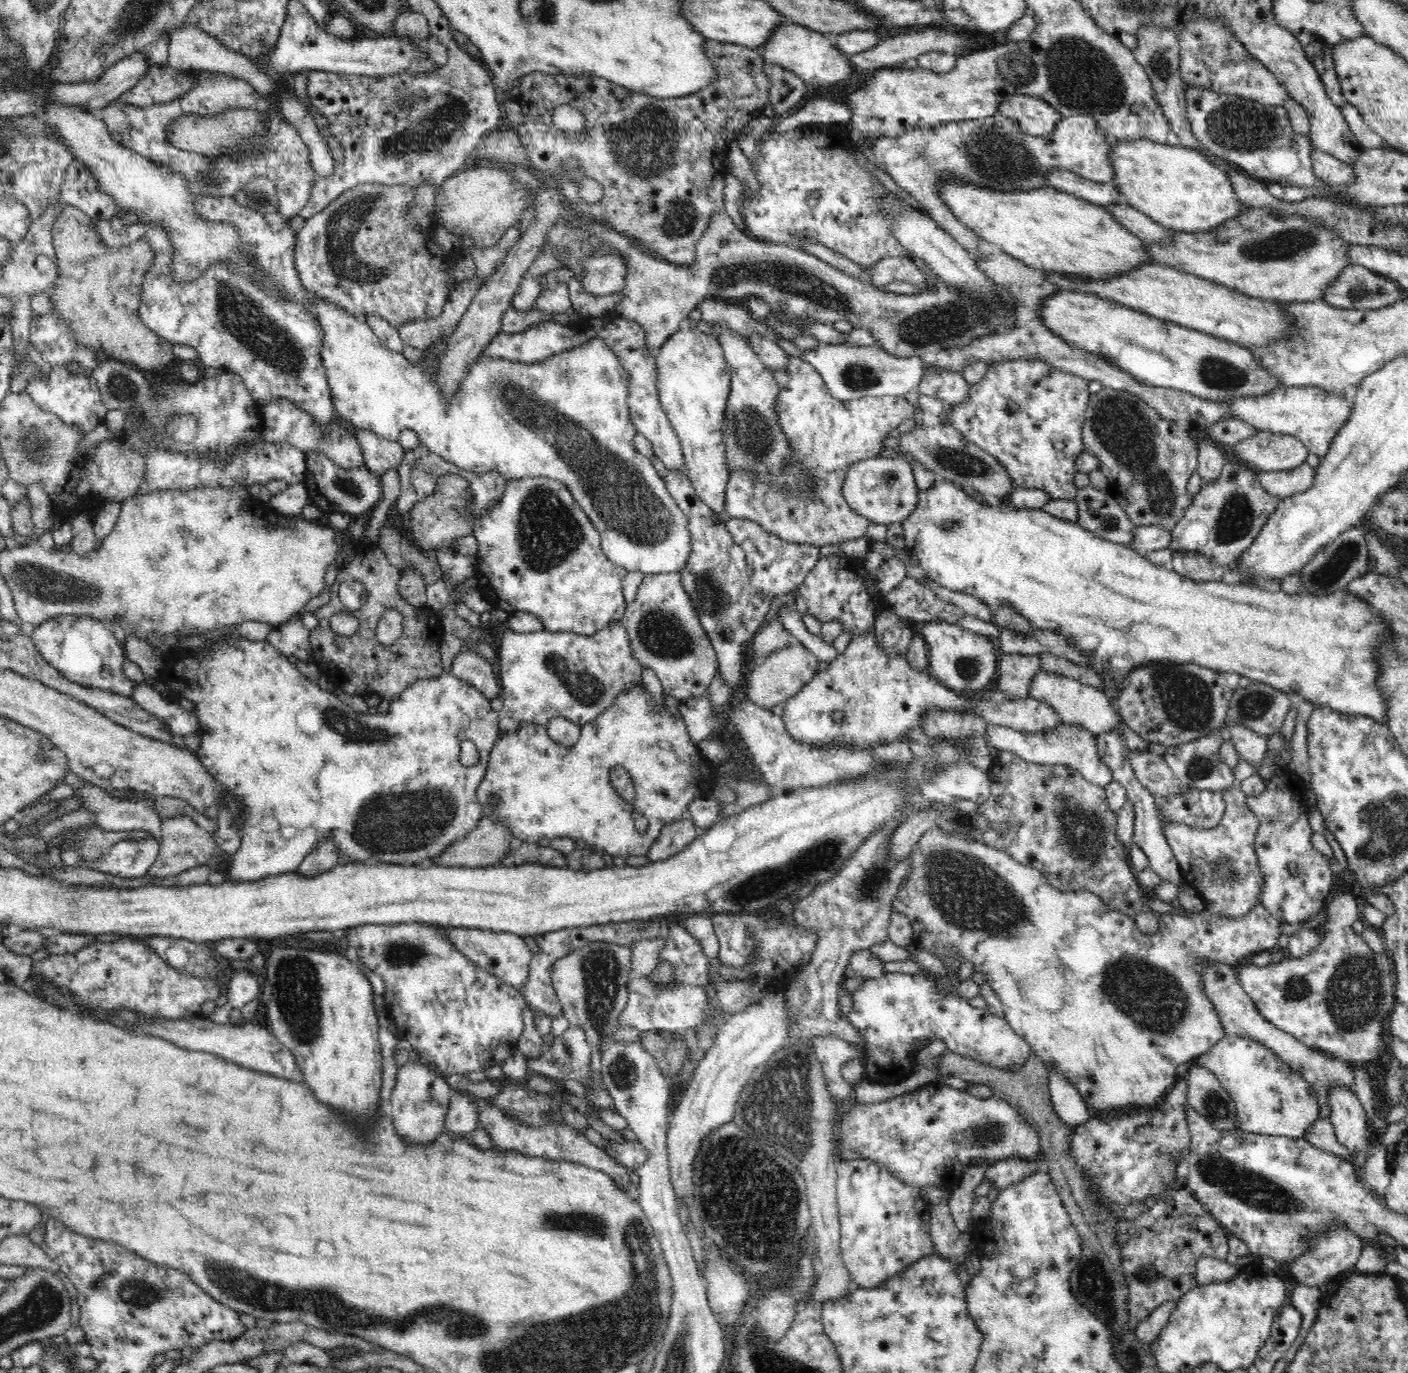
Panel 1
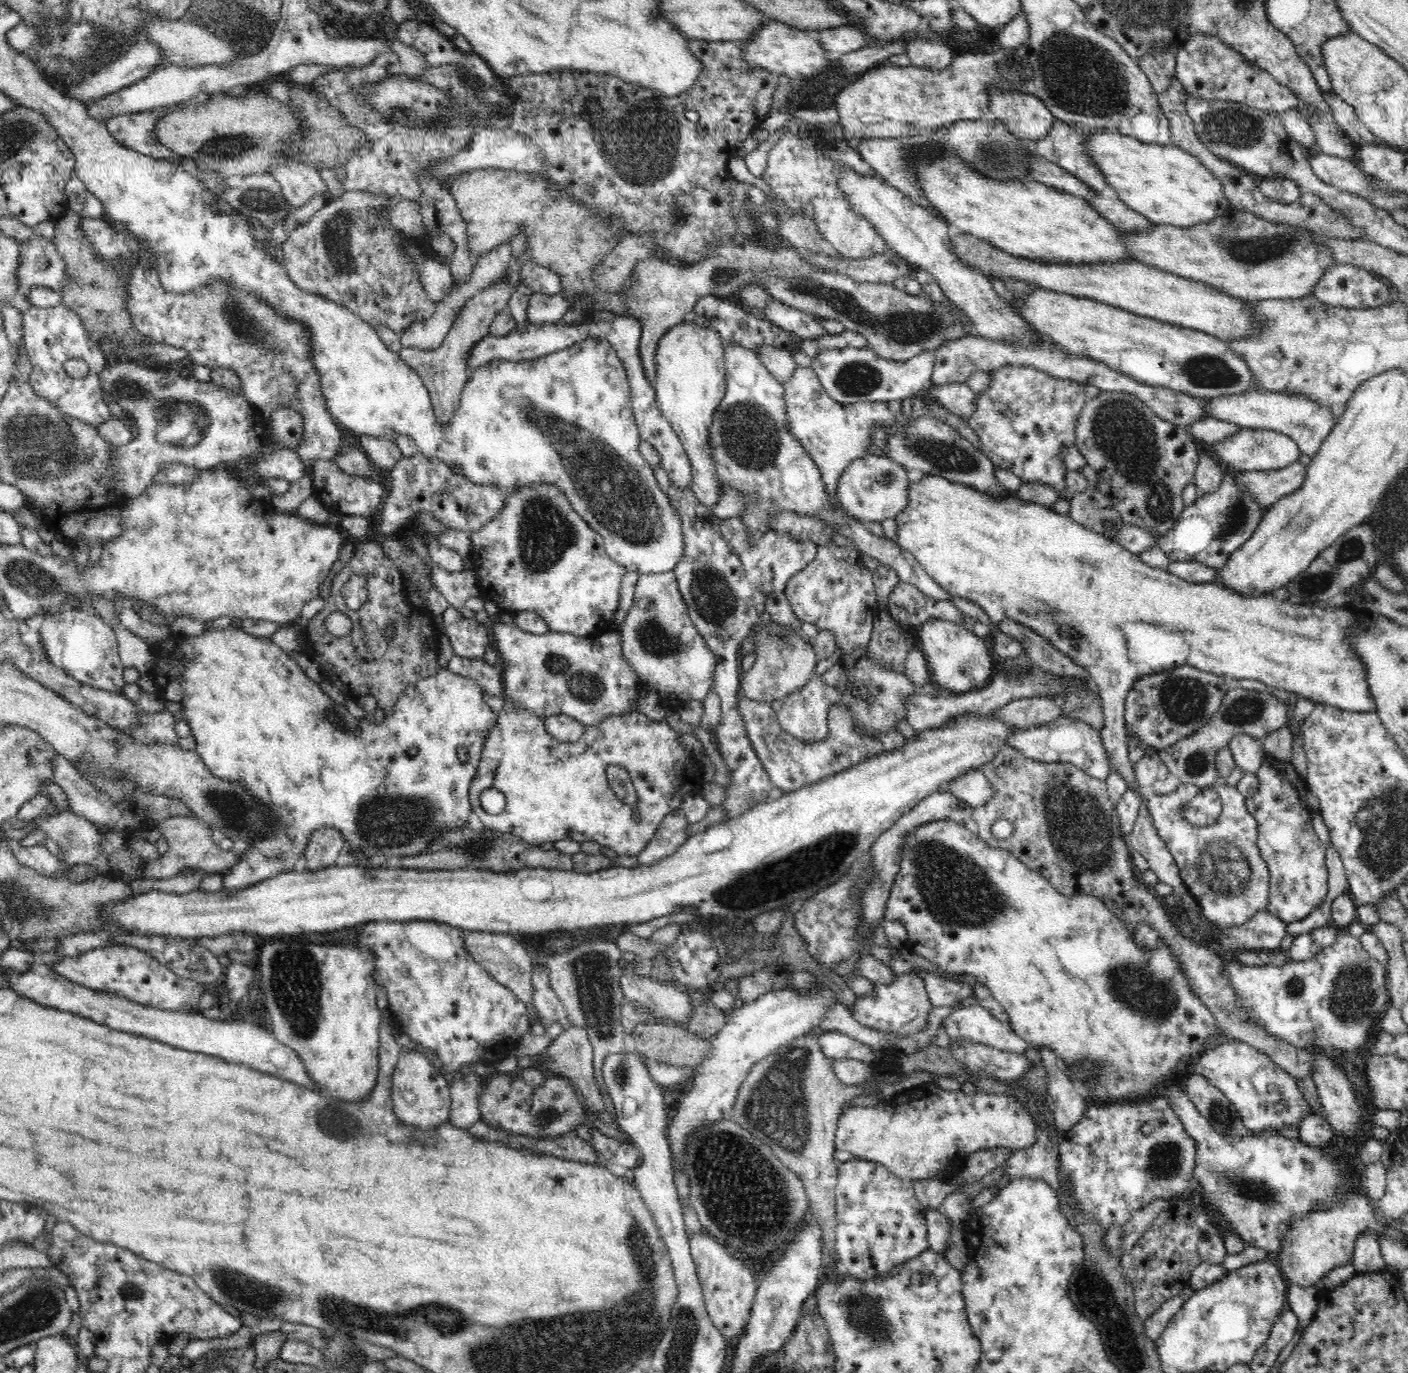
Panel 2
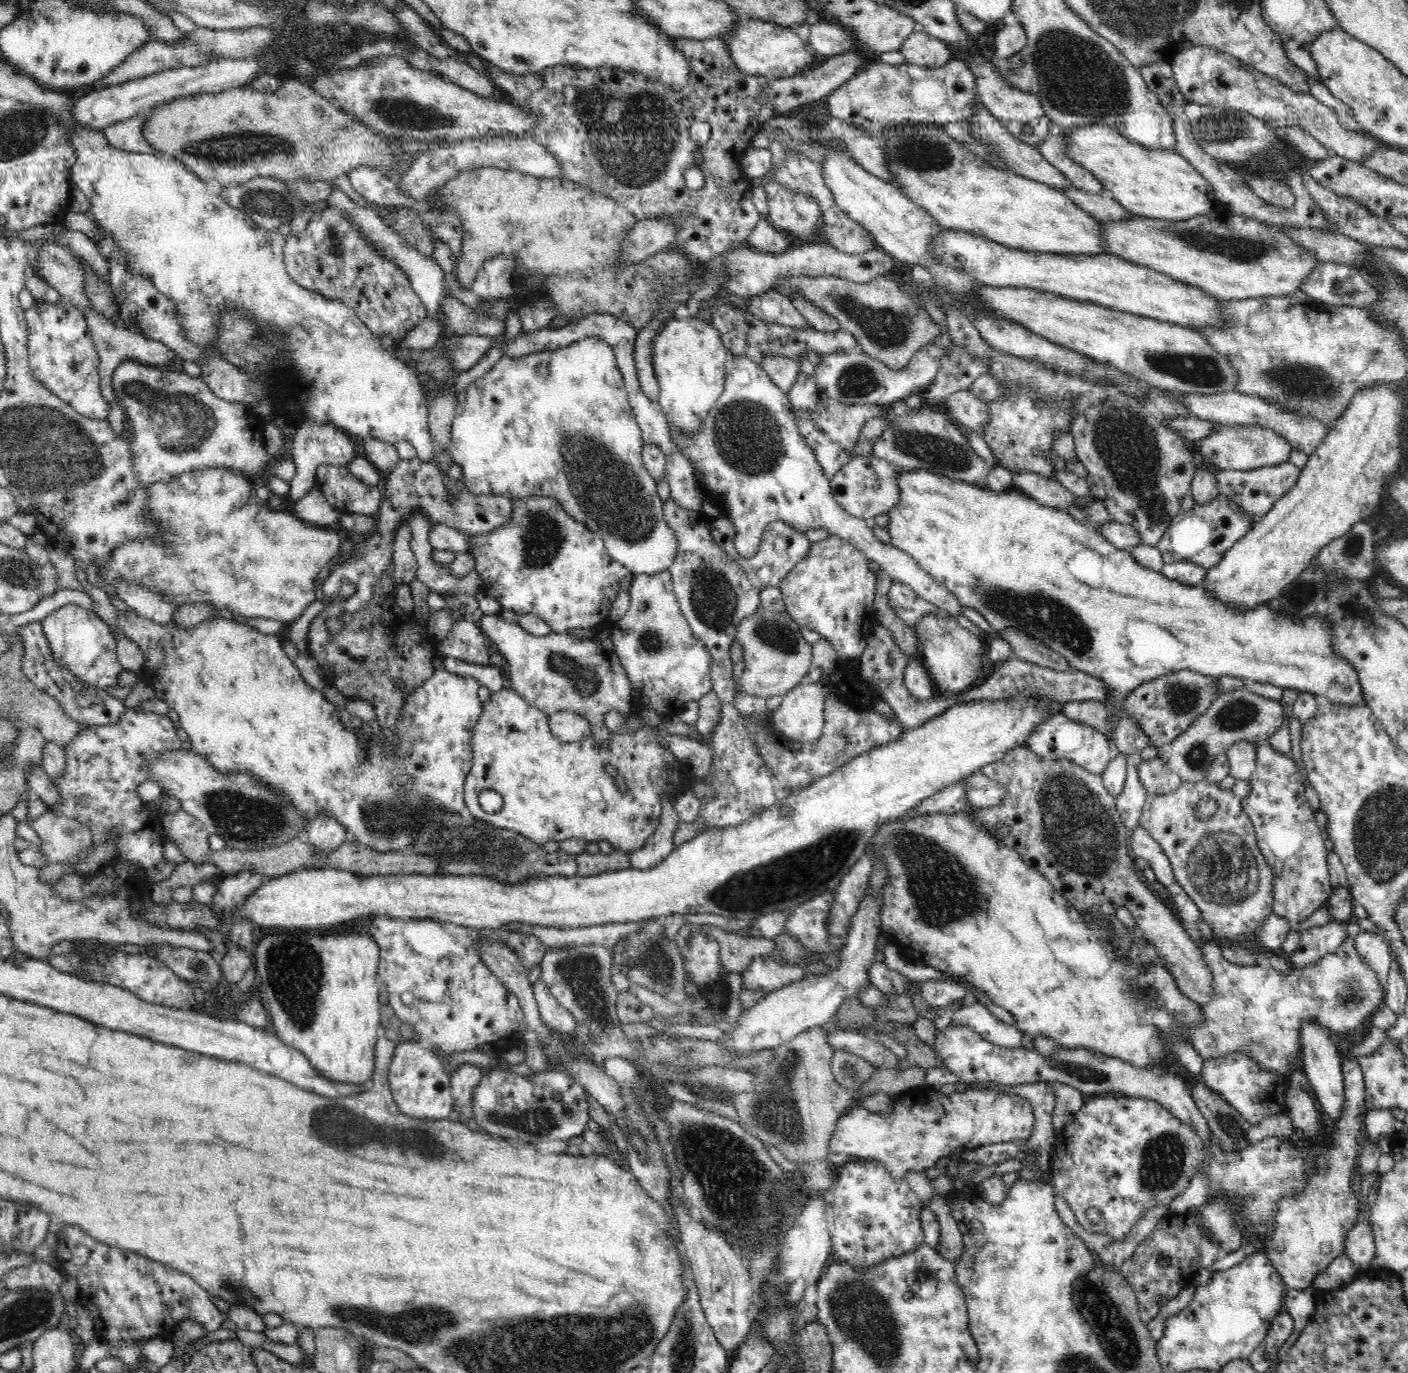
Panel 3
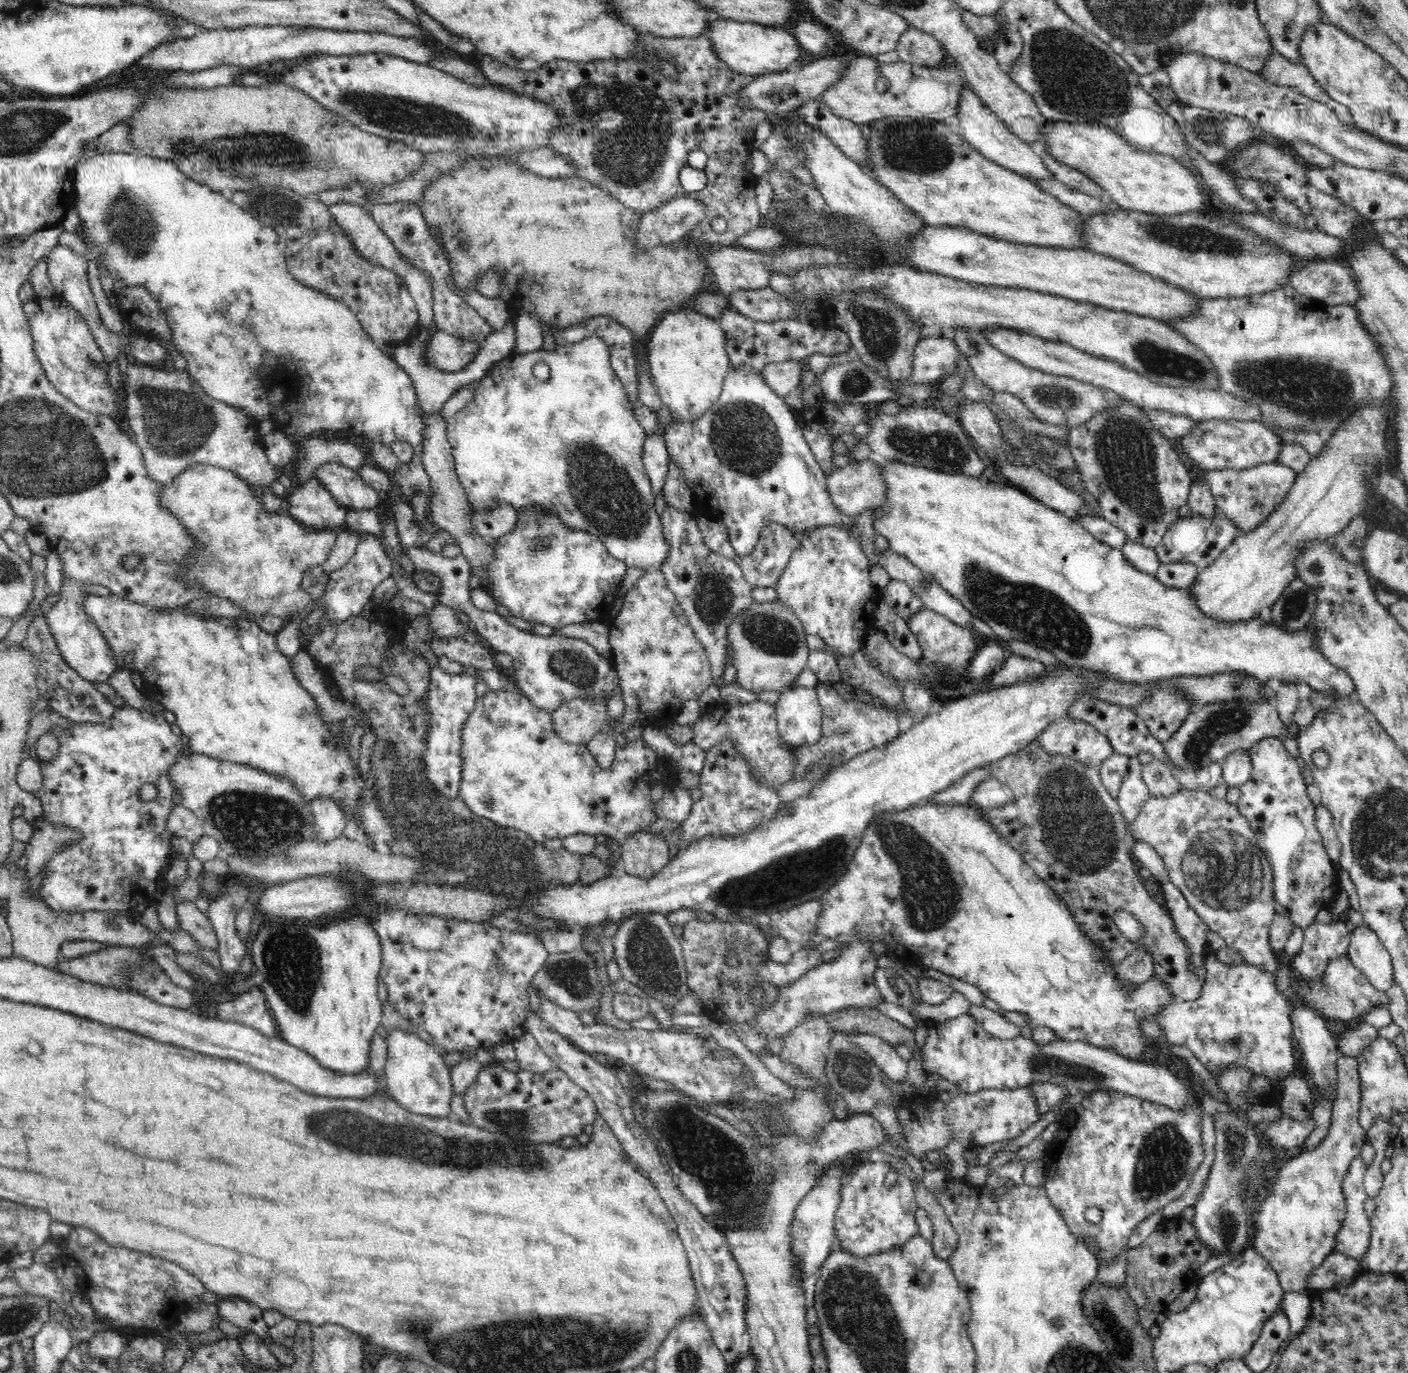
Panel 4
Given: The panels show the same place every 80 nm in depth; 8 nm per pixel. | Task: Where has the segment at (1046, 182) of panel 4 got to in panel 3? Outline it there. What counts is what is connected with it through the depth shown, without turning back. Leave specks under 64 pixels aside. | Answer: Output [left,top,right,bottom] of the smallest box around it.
[1060,187,1134,221]

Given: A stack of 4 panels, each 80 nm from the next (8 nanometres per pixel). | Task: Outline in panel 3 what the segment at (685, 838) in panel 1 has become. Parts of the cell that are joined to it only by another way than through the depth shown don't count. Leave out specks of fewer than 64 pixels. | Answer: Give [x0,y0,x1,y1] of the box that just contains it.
[627,796,681,870]

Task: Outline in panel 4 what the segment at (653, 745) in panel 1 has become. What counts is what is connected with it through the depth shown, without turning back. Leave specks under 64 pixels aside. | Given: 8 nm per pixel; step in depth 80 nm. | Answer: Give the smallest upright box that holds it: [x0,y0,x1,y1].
[459,688,679,842]

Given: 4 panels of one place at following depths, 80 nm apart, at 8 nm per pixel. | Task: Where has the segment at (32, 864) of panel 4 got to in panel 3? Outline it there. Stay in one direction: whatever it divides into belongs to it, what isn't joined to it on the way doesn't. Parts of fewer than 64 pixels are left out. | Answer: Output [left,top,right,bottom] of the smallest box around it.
[25,810,92,862]

